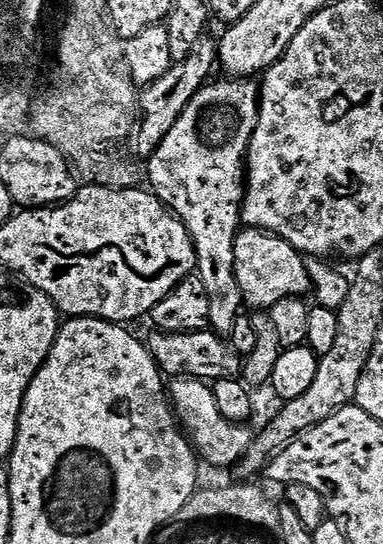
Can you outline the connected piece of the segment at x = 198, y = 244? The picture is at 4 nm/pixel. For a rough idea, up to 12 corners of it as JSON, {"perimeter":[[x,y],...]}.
{"perimeter":[[209,82],[147,157],[231,333],[234,242],[260,89]]}

